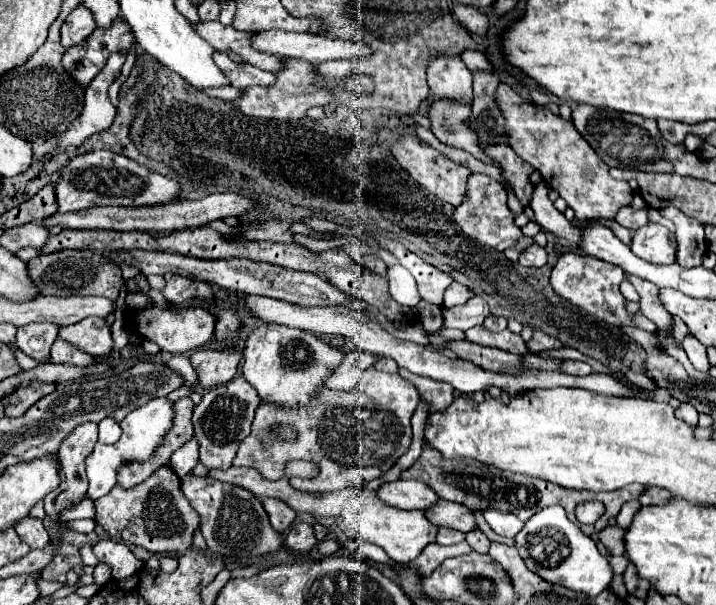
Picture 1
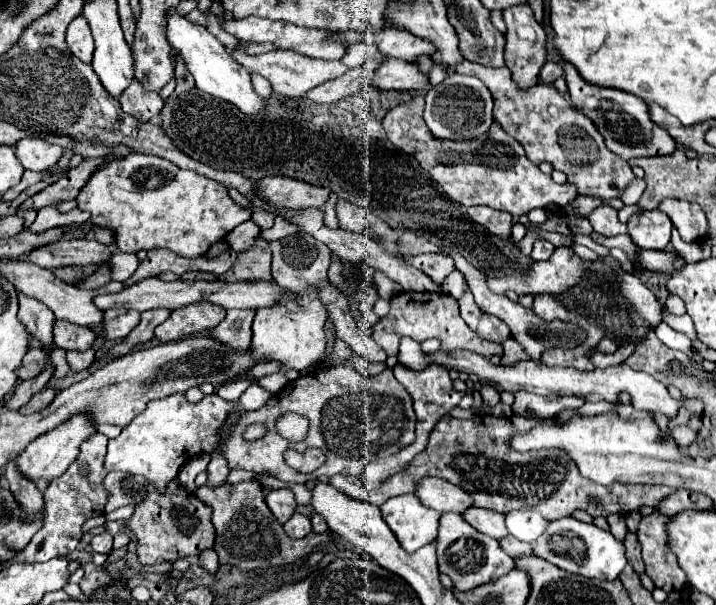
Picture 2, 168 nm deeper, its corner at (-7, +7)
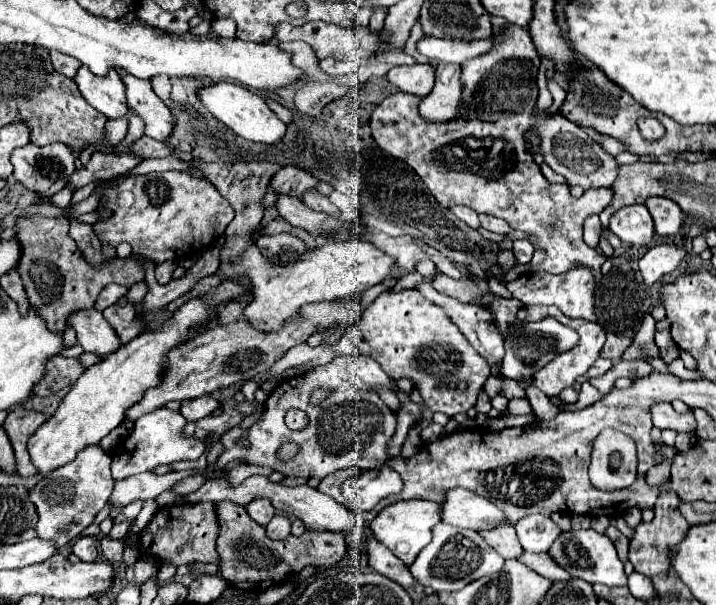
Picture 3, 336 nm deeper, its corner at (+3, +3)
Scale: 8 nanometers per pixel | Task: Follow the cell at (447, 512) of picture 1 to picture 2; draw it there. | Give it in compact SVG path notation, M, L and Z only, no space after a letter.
M475 508L475 510L467 510L467 514L463 514L463 518L475 526L479 532L489 534L491 538L503 540L505 536L509 536L509 530L505 526L505 514L493 512L493 510L483 510L483 508Z

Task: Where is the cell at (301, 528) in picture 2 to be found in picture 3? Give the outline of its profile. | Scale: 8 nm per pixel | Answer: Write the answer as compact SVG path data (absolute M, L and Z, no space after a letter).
M275 516L265 530L271 540L285 540L287 536L291 536L291 520L287 516Z

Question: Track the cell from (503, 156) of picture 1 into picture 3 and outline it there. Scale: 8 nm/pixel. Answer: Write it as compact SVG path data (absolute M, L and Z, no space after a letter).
M509 24L495 30L493 38L495 42L489 52L461 66L461 100L465 106L455 122L425 122L417 114L421 98L397 92L387 96L371 114L373 138L387 154L407 162L443 208L463 204L479 214L499 216L515 230L531 232L537 238L531 242L547 252L545 262L533 270L561 274L579 262L591 266L599 280L605 256L585 244L583 227L591 214L599 214L609 206L613 190L585 190L581 198L573 198L567 184L551 184L545 180L521 138L531 126L531 114L537 102L535 78L541 64L539 54L523 26Z

